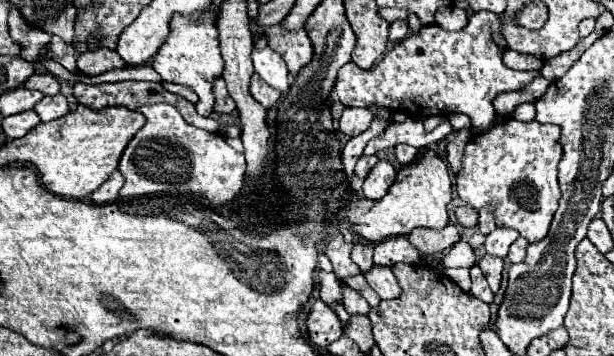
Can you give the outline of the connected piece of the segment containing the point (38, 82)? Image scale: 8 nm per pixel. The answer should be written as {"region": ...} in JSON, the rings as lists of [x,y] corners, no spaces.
{"region":[[[44,73],[44,75],[32,75],[26,83],[24,83],[24,87],[26,89],[36,89],[36,91],[40,91],[40,93],[44,93],[44,95],[56,95],[56,93],[60,93],[60,85],[58,85],[58,81],[56,81],[56,77],[52,77],[50,73]]]}

